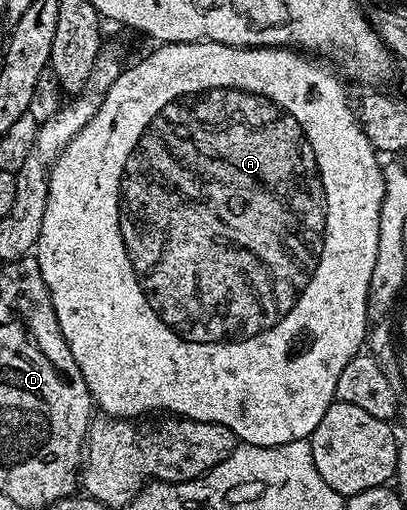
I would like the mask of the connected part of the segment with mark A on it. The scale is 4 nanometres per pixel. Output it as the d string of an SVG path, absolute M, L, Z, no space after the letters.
M215 41L162 43L157 48L155 53L148 54L131 69L130 66L123 68L116 83L112 83L112 87L108 87L108 91L103 93L96 115L92 115L90 122L70 140L68 147L64 147L64 151L55 157L53 165L50 166L48 207L44 211L44 223L40 227L36 256L40 275L44 275L44 283L50 292L56 319L60 323L60 331L72 351L72 359L76 359L76 367L80 367L80 375L84 375L84 383L93 404L97 408L99 405L102 408L99 410L107 417L142 419L147 415L177 415L193 421L220 423L232 430L239 442L260 447L307 440L312 431L316 431L320 419L324 419L324 411L328 411L328 407L336 400L334 392L336 379L340 379L340 371L344 371L352 358L363 352L364 342L368 337L366 304L372 283L372 267L376 267L376 249L380 247L380 205L384 203L383 162L380 154L362 130L355 106L352 101L350 105L350 97L346 94L345 83L326 66L329 64L321 60L311 59L307 54L293 48L247 49L240 45L221 45Z

